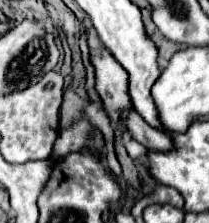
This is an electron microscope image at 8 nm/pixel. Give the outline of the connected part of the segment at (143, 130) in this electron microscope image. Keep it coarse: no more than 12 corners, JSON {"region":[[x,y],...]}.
{"region":[[131,113],[131,133],[147,149],[173,149],[173,137]]}

